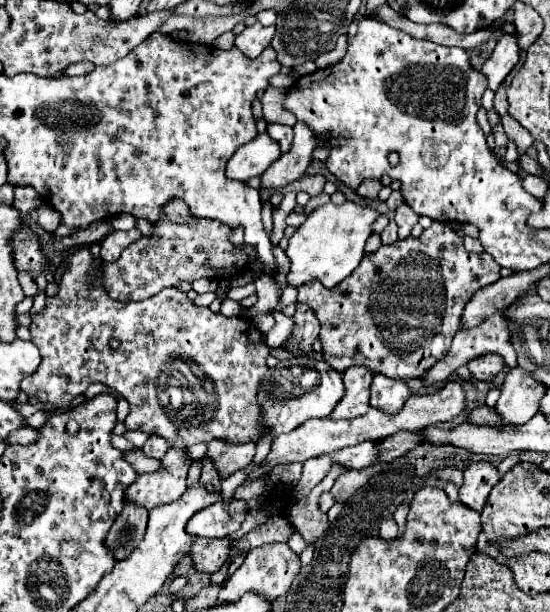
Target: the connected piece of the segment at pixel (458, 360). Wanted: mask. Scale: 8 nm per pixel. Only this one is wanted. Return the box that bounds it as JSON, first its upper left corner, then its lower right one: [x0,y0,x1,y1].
[422,311,516,385]

